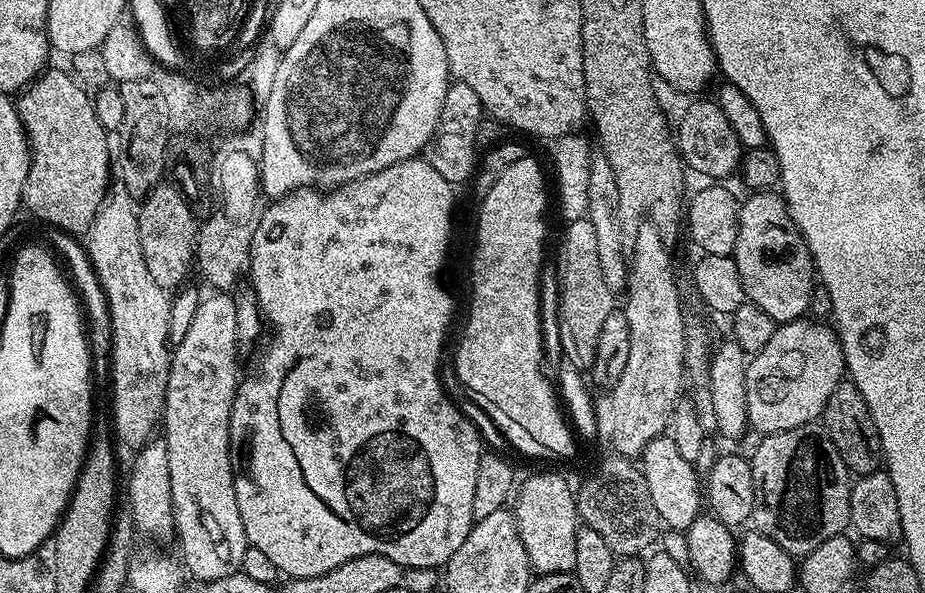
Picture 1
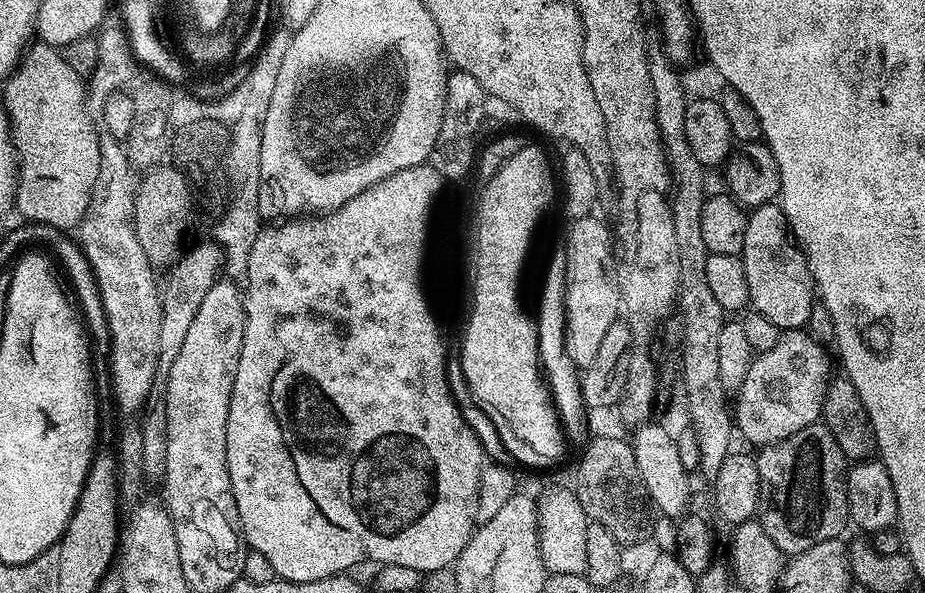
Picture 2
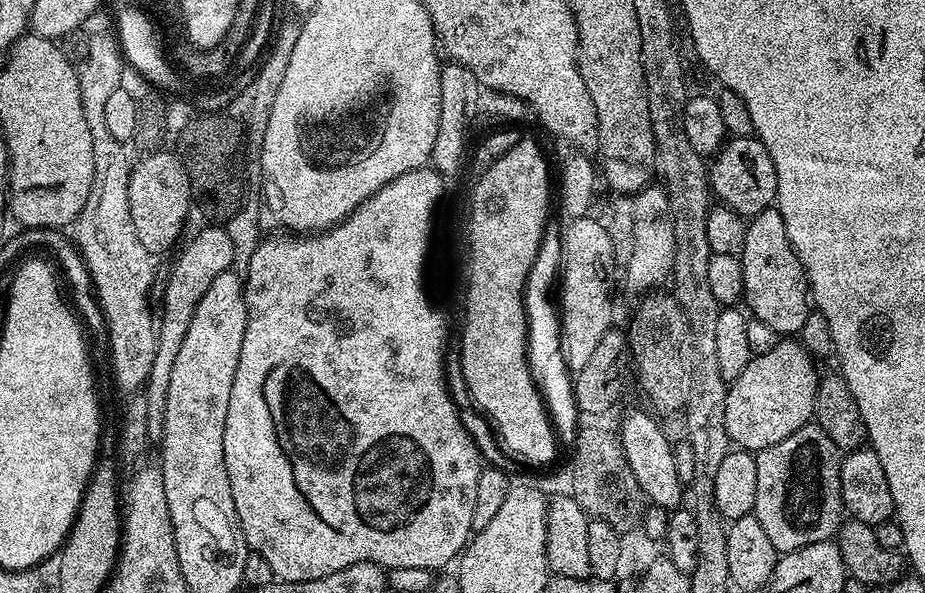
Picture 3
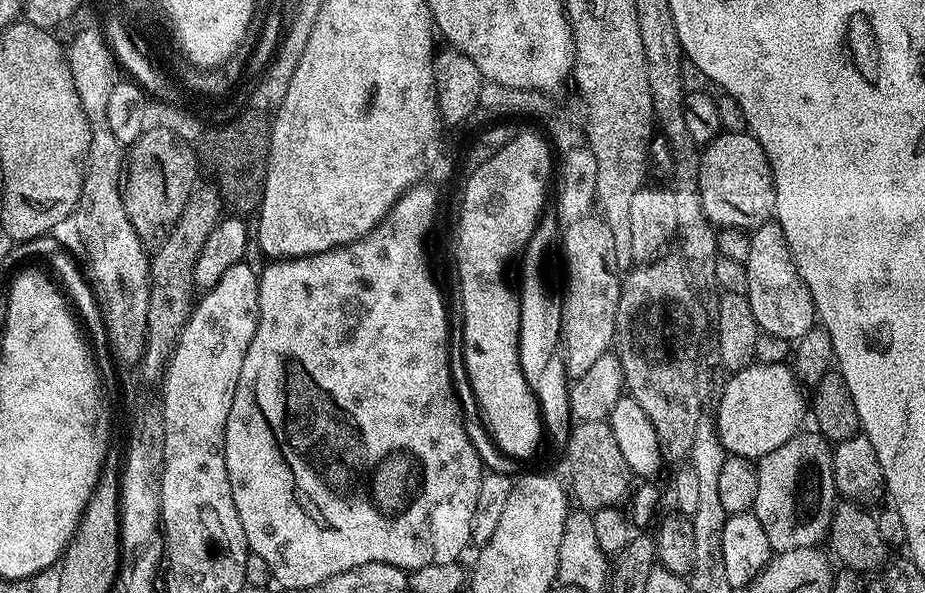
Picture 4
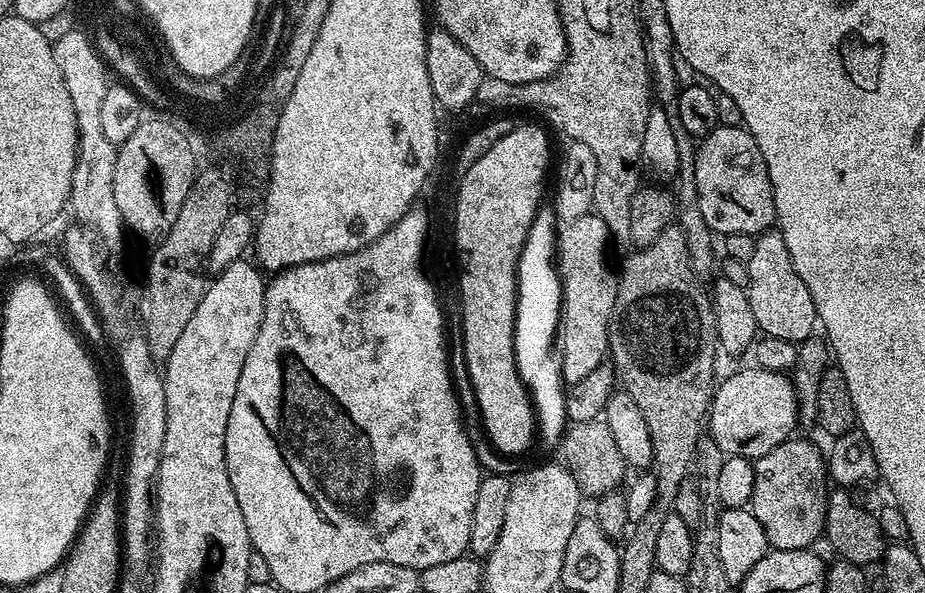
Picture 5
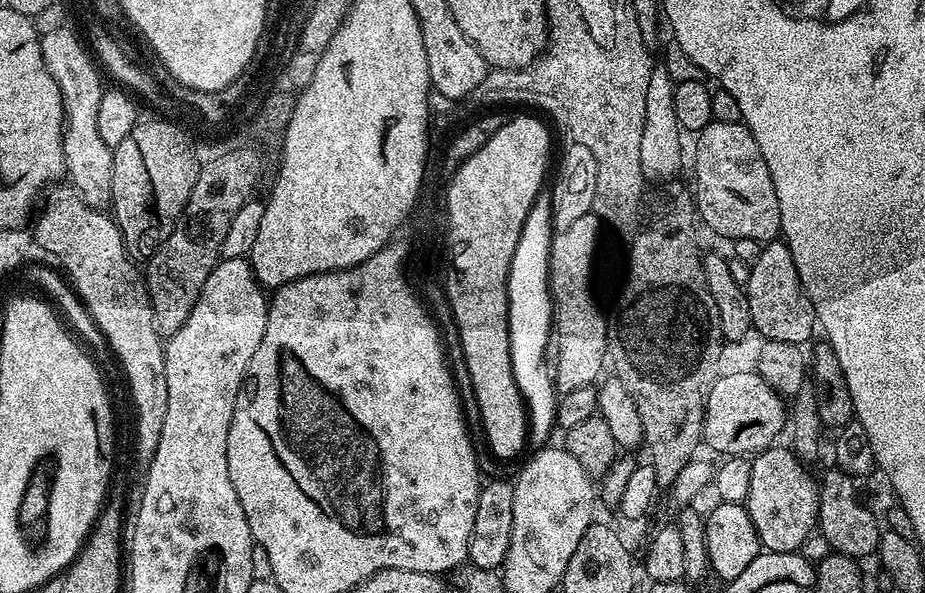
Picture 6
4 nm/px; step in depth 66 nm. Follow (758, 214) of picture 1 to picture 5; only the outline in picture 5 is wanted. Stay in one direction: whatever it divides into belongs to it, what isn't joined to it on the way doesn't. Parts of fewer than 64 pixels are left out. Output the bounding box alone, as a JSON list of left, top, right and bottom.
[746,230,818,342]

